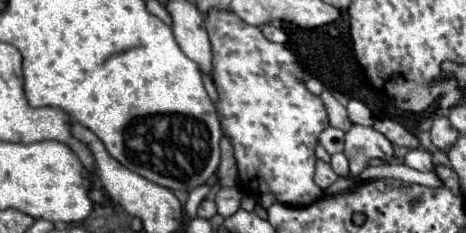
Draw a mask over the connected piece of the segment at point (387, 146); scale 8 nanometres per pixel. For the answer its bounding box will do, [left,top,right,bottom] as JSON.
[344,125,394,177]

